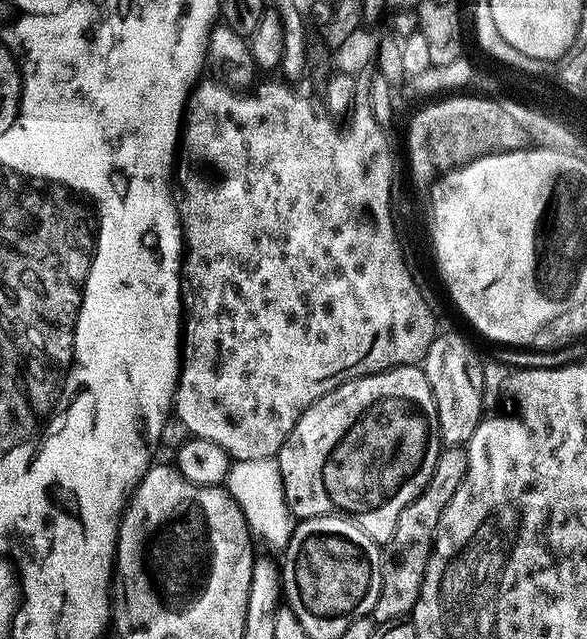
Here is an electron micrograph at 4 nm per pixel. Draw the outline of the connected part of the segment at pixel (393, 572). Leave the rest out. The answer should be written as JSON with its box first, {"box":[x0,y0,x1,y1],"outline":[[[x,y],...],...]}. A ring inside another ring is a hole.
{"box":[373,445,469,623],"outline":[[[444,445],[440,449],[437,468],[433,470],[429,484],[425,484],[423,491],[403,509],[401,516],[397,516],[392,529],[395,531],[392,532],[387,546],[385,542],[381,596],[377,596],[377,604],[373,611],[376,623],[394,622],[414,611],[425,580],[429,556],[435,546],[439,521],[449,500],[453,500],[453,492],[457,492],[457,488],[461,488],[461,480],[465,480],[465,472],[468,468],[469,456],[466,445]]]}

